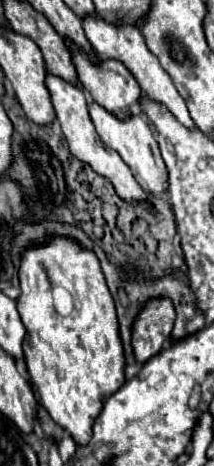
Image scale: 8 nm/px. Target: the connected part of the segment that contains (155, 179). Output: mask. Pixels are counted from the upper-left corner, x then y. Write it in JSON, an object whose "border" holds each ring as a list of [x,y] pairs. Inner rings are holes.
{"border":[[[91,101],[89,103],[89,113],[91,113],[91,119],[95,123],[95,129],[99,133],[99,137],[103,139],[103,143],[107,147],[111,147],[113,151],[117,151],[121,155],[121,159],[129,165],[129,169],[135,173],[135,177],[151,191],[151,193],[163,193],[169,189],[169,179],[167,179],[167,167],[165,167],[165,161],[159,153],[159,145],[157,141],[153,139],[149,127],[145,125],[143,117],[129,117],[125,121],[117,119],[113,113],[105,111],[99,103]]]}

